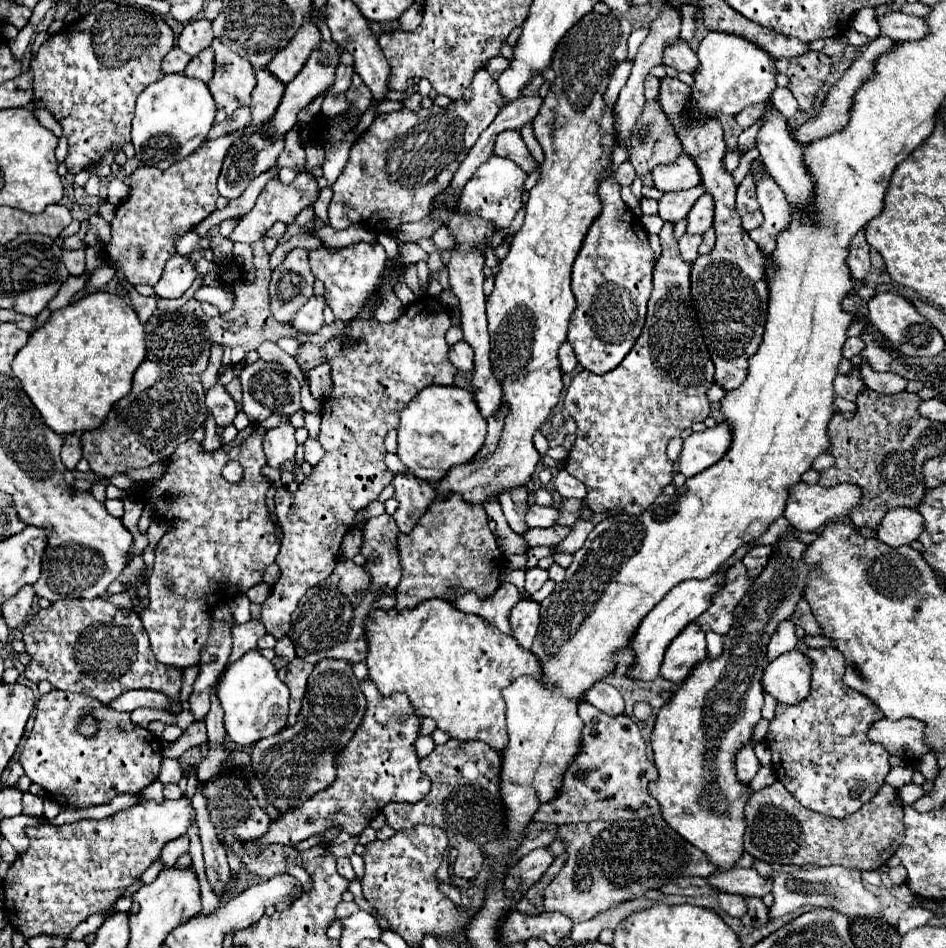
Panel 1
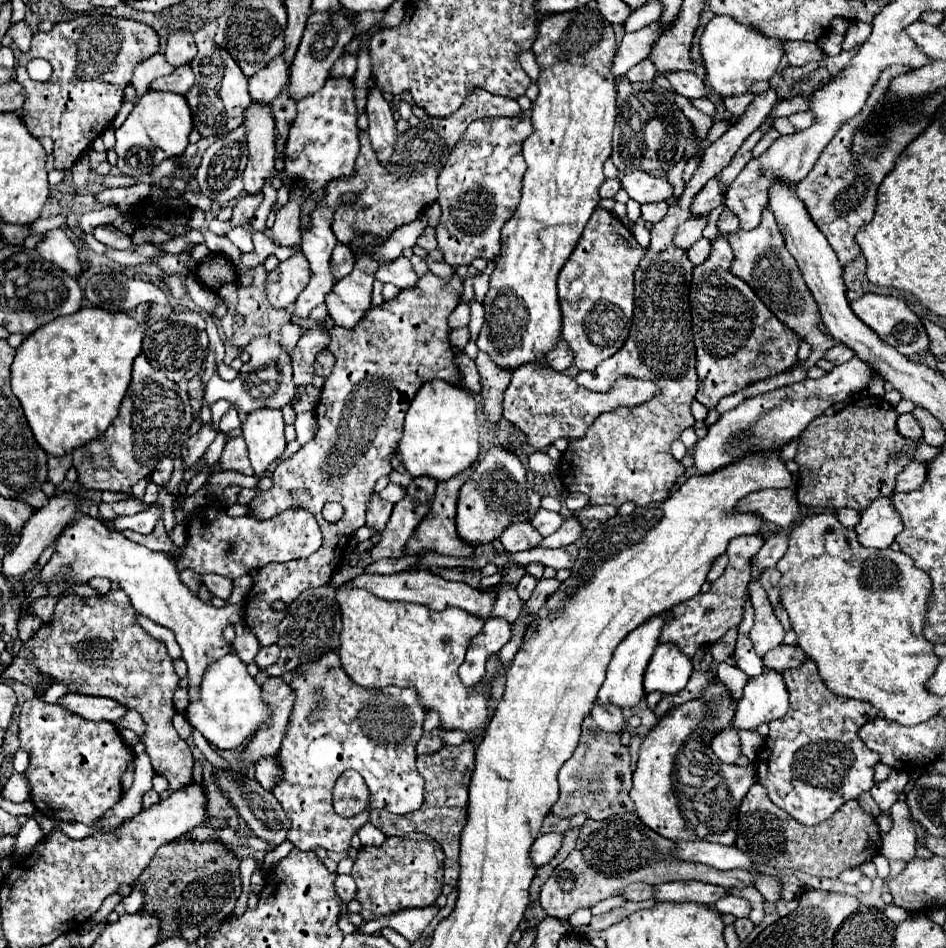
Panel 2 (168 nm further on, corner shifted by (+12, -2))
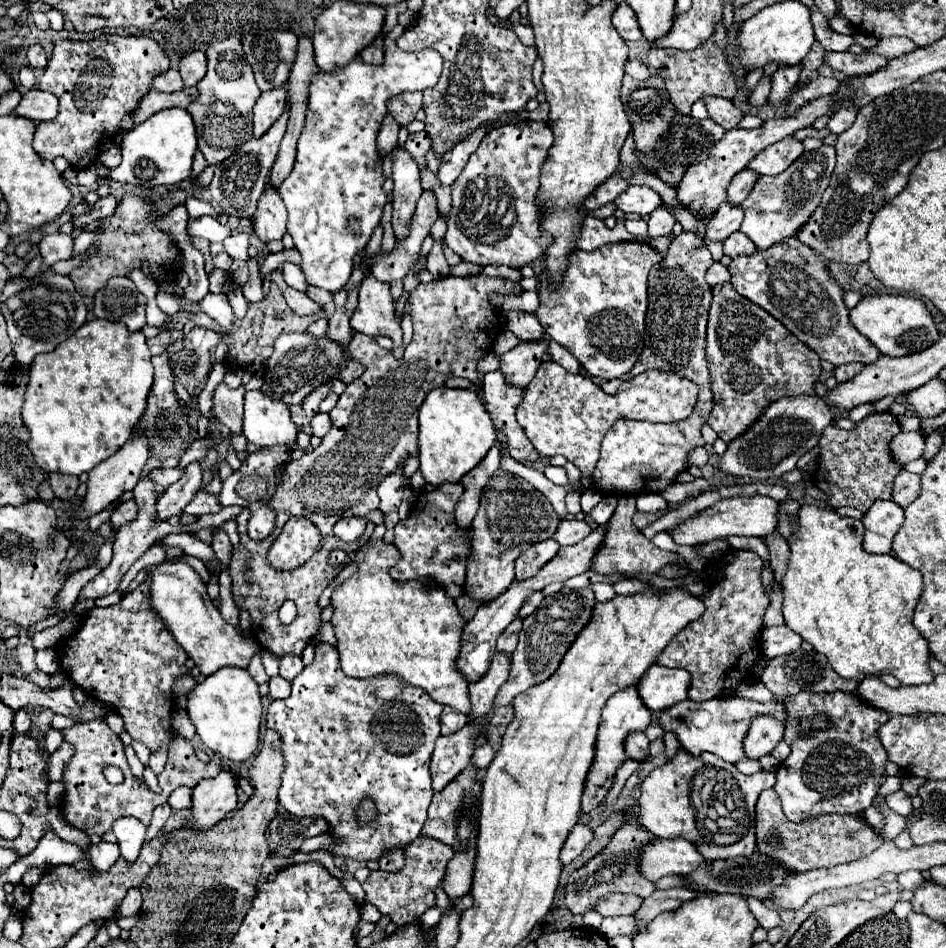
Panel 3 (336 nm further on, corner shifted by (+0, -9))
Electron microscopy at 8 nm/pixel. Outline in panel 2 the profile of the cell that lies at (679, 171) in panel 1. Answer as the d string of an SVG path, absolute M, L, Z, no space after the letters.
M632 171L624 175L620 185L628 193L628 197L638 201L640 205L668 201L672 195L672 185L664 177L652 177L644 171Z

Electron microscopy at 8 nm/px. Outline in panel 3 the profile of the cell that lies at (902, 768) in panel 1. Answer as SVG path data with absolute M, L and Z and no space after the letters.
M898 790L898 792L890 794L890 796L886 796L886 804L888 804L888 808L892 812L896 812L896 814L900 814L904 818L908 814L912 814L912 798L904 790Z

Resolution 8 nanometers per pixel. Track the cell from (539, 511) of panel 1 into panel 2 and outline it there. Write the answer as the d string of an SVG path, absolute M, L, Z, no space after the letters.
M540 509L530 523L540 531L542 537L548 537L562 525L562 521L564 521L564 517L560 513L552 513L552 511Z

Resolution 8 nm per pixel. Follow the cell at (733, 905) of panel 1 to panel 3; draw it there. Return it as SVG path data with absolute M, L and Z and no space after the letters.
M748 898L748 906L750 906L752 914L756 916L756 920L758 920L758 924L760 924L762 928L768 930L768 928L774 928L774 926L780 924L778 912L776 912L774 908L766 906L762 900L758 900L758 898Z

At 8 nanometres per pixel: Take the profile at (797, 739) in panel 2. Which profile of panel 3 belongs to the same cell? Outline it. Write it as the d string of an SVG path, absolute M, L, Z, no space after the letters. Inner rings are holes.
M798 692L796 696L784 698L784 706L786 706L786 712L790 714L790 720L788 720L788 726L784 732L784 740L790 744L792 752L776 770L774 790L778 792L778 796L782 800L786 818L792 822L800 822L800 820L816 818L816 816L824 816L824 814L864 812L872 804L874 796L878 794L882 774L886 774L888 756L886 756L886 750L880 744L876 732L884 722L888 722L890 714L860 700L856 692L820 692L820 694L818 692ZM818 714L828 716L830 728L820 728L820 730L812 728L808 734L802 732L800 730L802 720L814 718Z

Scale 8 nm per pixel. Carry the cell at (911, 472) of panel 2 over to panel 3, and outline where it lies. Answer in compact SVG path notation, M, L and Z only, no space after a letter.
M902 470L894 480L892 500L902 508L906 508L912 500L916 500L918 494L920 494L920 474L910 474Z

